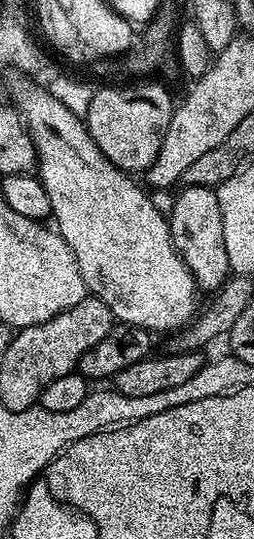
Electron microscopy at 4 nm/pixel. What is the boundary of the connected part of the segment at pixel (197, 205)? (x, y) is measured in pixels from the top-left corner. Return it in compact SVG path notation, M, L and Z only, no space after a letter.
M185 186L182 194L173 202L173 214L168 215L169 231L173 242L181 251L181 258L193 274L194 280L202 291L218 291L230 277L229 261L227 260L227 244L223 240L223 216L220 215L219 200L216 189L207 186Z

